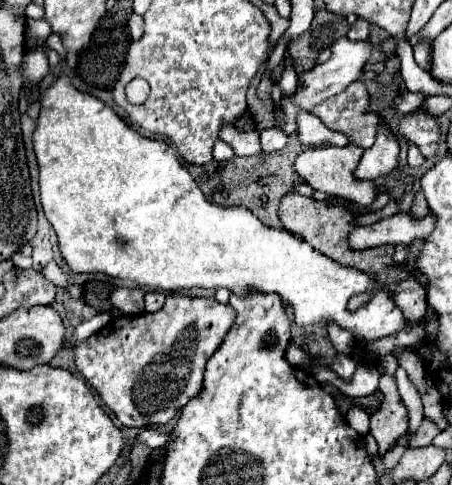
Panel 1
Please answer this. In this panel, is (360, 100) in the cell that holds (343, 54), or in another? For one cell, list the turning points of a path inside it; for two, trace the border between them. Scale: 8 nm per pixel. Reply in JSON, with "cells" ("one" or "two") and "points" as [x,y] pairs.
{"cells":"two","points":[[311,112],[314,106],[339,94],[352,82],[359,80]]}

